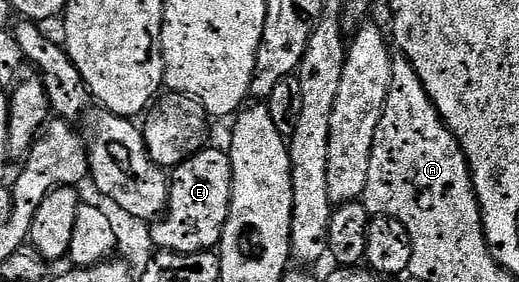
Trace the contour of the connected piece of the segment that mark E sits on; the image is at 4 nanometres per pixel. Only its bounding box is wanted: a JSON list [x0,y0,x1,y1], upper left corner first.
[151,148,232,253]

